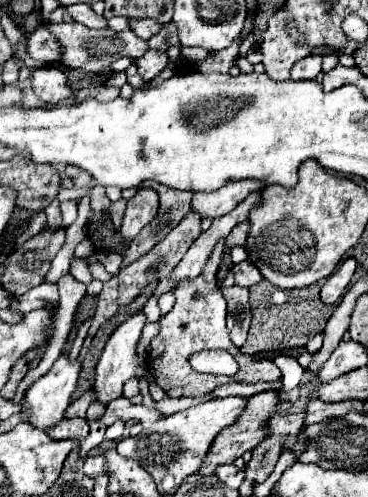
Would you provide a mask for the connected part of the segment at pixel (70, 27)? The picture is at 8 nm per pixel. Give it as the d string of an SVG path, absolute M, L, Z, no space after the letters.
M62 21L62 23L44 23L44 29L48 29L60 43L60 63L70 69L82 69L82 71L104 71L108 65L112 65L120 57L132 57L138 59L146 53L148 45L144 39L136 37L130 29L126 31L112 31L112 29L90 29L76 21Z

